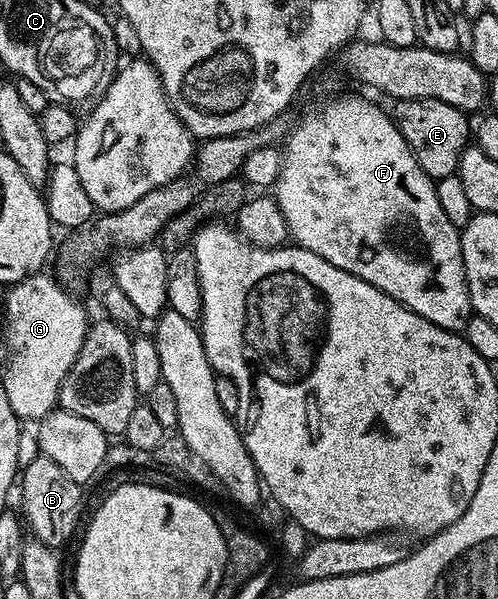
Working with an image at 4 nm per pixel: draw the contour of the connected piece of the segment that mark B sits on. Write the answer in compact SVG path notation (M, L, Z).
M36 455L25 469L23 466L19 489L24 496L24 517L32 528L31 536L44 545L60 547L76 529L76 516L80 513L81 486L74 479L70 479L70 475L66 475L66 471L62 471L62 467L54 463L54 459Z

